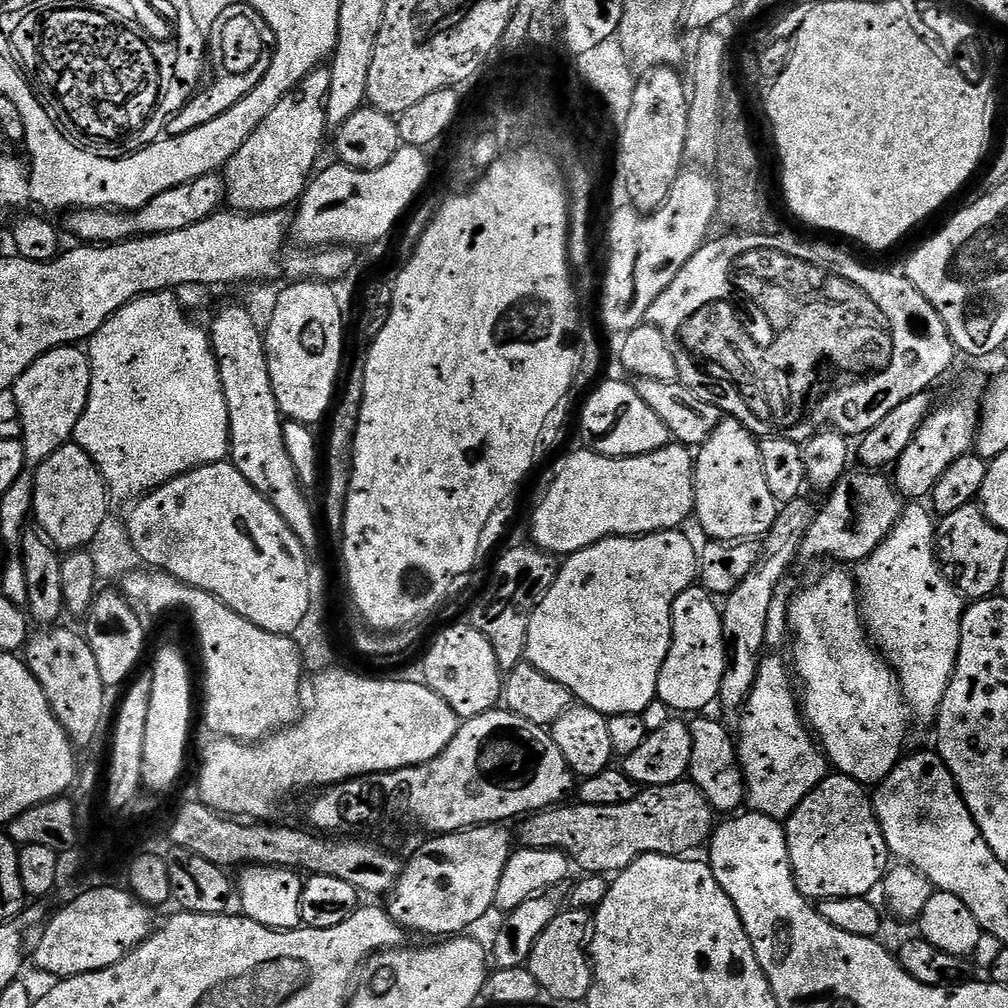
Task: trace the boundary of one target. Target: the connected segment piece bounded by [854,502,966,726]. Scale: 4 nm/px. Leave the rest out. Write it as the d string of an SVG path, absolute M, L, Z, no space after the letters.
M908 502L903 505L898 522L890 530L888 537L865 560L855 565L854 579L860 603L866 613L866 631L887 660L888 667L896 673L900 693L904 695L909 713L914 717L915 723L917 720L920 724L932 726L936 723L942 698L956 669L966 600L944 575L938 563L937 521L933 513L920 504L923 503Z

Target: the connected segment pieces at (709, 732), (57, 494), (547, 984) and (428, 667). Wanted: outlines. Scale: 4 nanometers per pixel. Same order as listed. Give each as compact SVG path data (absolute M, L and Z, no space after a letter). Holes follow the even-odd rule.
M708 714L697 715L693 720L696 721L691 721L688 724L692 735L688 776L692 783L698 786L698 790L702 790L706 802L710 802L710 806L717 813L728 812L724 814L732 814L743 809L746 804L744 772L740 768L738 744L733 733L731 736L726 725L711 720ZM735 808L740 809L735 810Z
M75 442L61 446L39 468L35 469L35 486L31 515L43 532L61 553L84 550L101 530L104 520L109 519L110 493L96 463Z
M569 907L568 912L557 911L555 918L538 934L534 950L526 967L534 978L538 978L541 989L556 1000L565 1000L568 1004L587 1001L592 989L592 958L590 955L590 933L592 930L591 911Z
M468 622L442 629L424 656L423 683L441 696L461 721L493 711L501 703L504 678L498 658L494 658L494 646Z

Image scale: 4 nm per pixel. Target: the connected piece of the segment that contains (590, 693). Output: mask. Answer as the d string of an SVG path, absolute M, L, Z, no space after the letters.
M673 530L670 532L649 532L646 536L610 536L607 540L599 540L596 544L591 544L588 548L583 548L581 552L574 552L567 557L559 565L556 573L556 580L550 586L550 590L540 600L540 604L534 610L534 614L530 618L530 630L526 638L526 646L524 647L524 654L527 663L533 664L538 670L542 670L542 674L546 674L546 678L554 678L554 682L562 682L562 686L566 686L566 690L572 692L573 697L579 703L586 705L587 708L598 710L602 715L610 717L618 714L640 714L646 710L646 706L650 706L650 702L657 699L656 687L658 686L658 674L662 670L662 666L666 662L666 654L670 650L670 642L672 641L672 607L674 606L674 598L678 598L678 594L682 594L682 590L693 587L698 580L698 548L697 545L692 545L686 537L683 536L683 531Z

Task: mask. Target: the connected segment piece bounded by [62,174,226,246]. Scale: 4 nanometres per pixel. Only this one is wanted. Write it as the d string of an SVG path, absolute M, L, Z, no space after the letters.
M220 174L199 176L185 184L174 186L158 198L150 198L146 206L135 210L117 210L115 208L77 208L69 211L62 223L65 233L73 232L77 241L87 242L92 246L118 244L121 240L130 240L137 236L170 234L170 230L186 230L194 222L202 222L215 212L221 211L225 203L224 177Z

